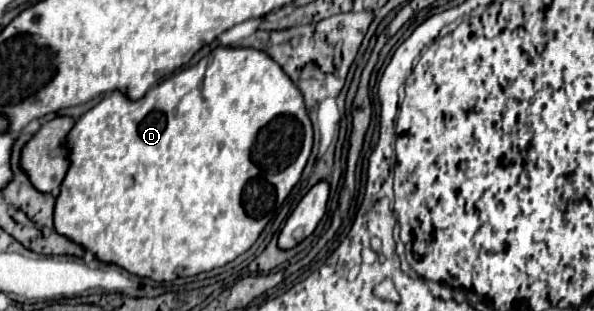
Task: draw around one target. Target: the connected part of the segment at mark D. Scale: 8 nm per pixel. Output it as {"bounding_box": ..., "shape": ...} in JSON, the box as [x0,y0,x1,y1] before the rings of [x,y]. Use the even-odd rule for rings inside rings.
{"bounding_box":[55,47,313,281],"shape":[[[217,47],[197,65],[183,69],[153,89],[139,101],[127,99],[123,93],[113,91],[83,117],[79,117],[73,129],[67,133],[67,151],[69,151],[69,171],[61,183],[59,197],[55,201],[55,229],[59,235],[65,235],[69,241],[81,245],[83,249],[95,253],[103,263],[115,263],[125,271],[149,277],[153,281],[173,281],[177,277],[193,277],[201,271],[211,271],[223,267],[243,255],[259,237],[263,227],[275,215],[277,207],[285,201],[289,191],[301,177],[301,171],[309,159],[313,147],[313,129],[311,119],[305,111],[301,91],[293,87],[293,81],[259,49],[235,49],[235,47]]]}

